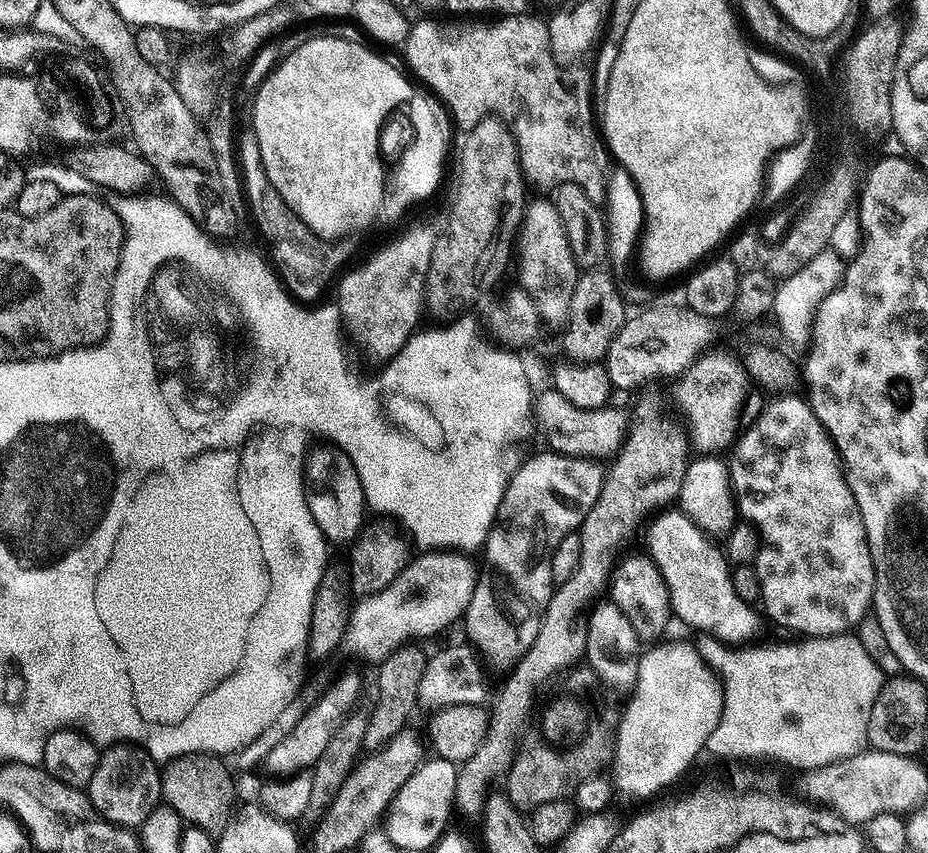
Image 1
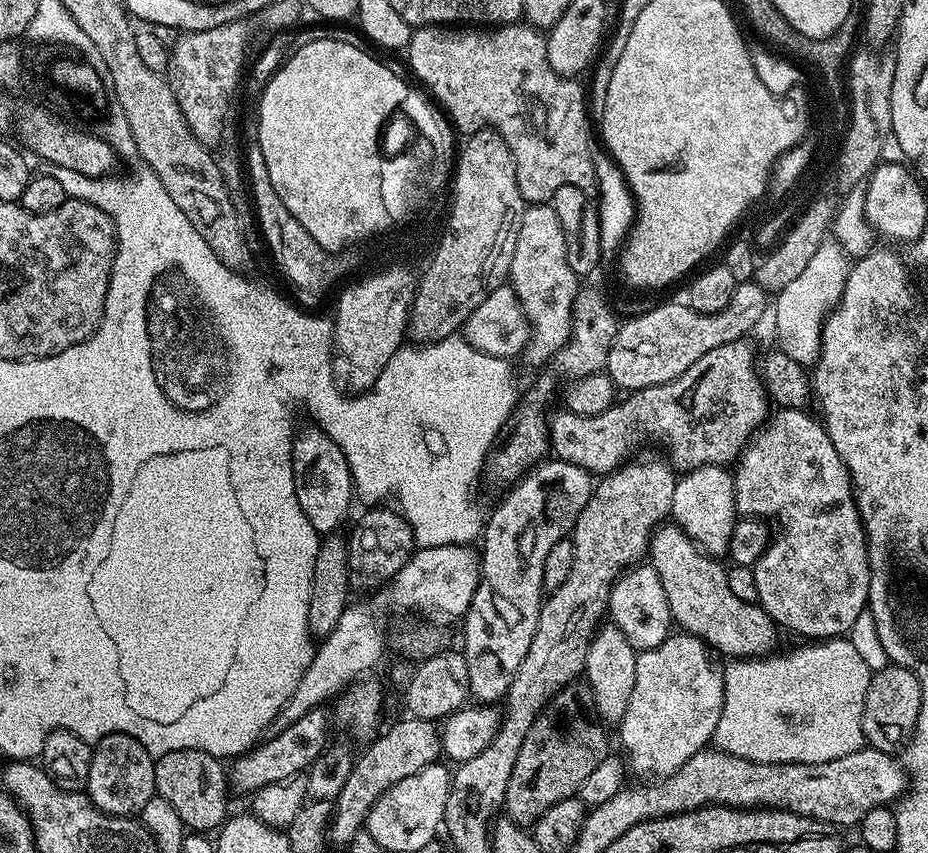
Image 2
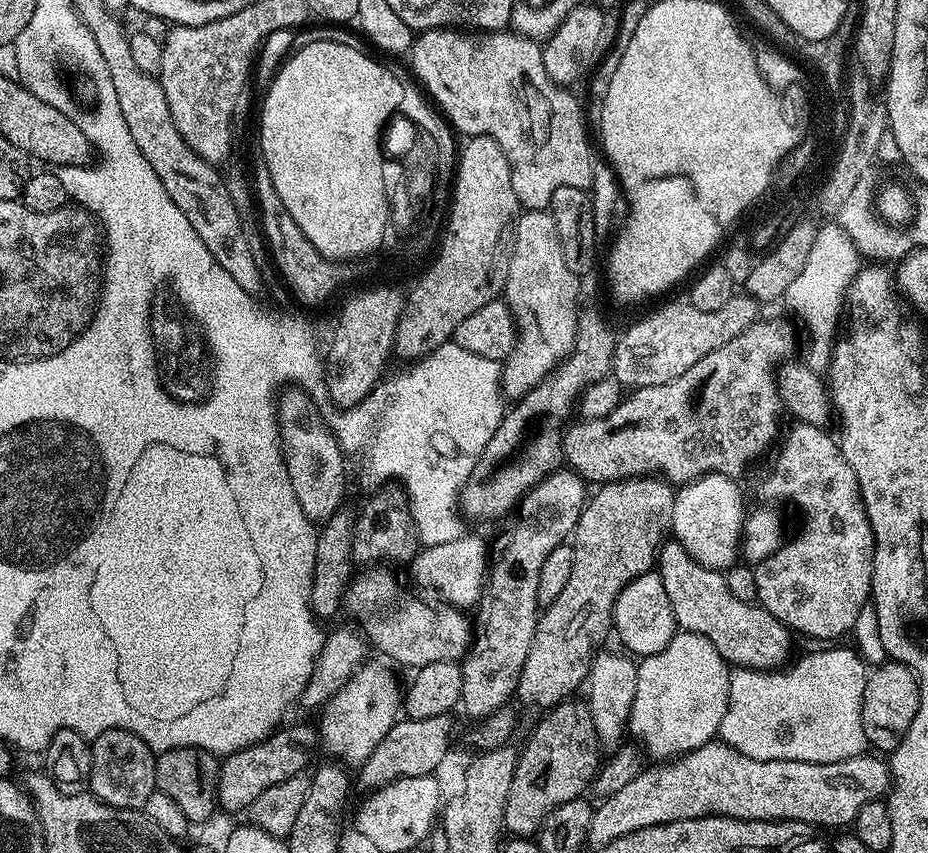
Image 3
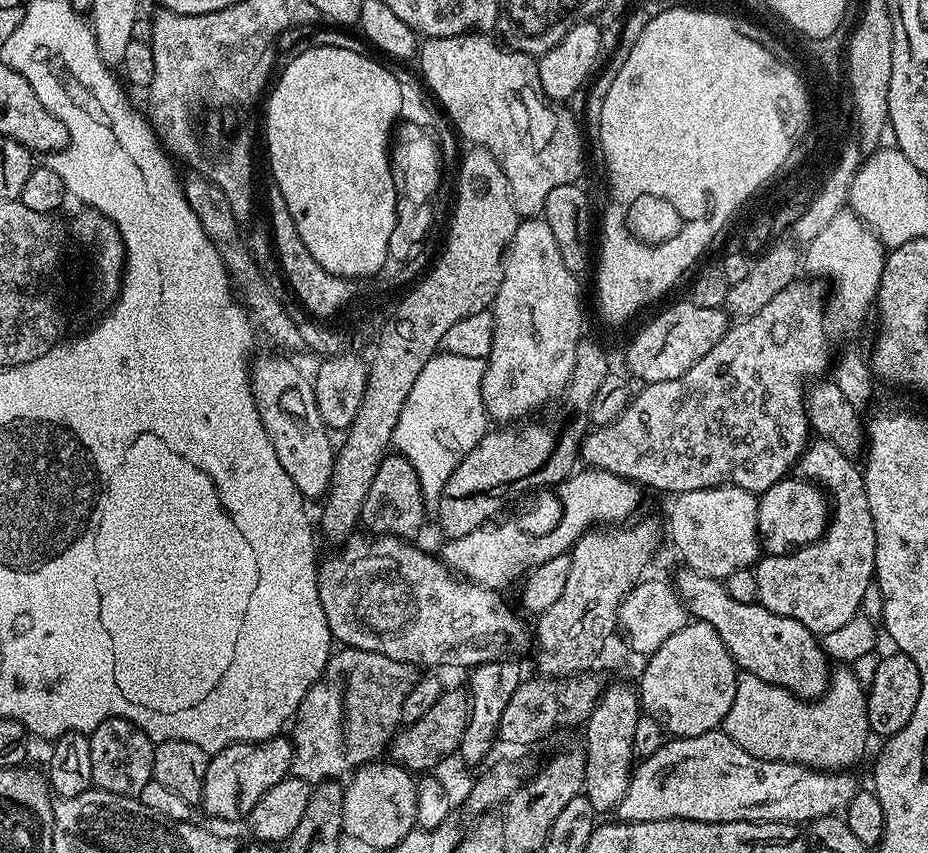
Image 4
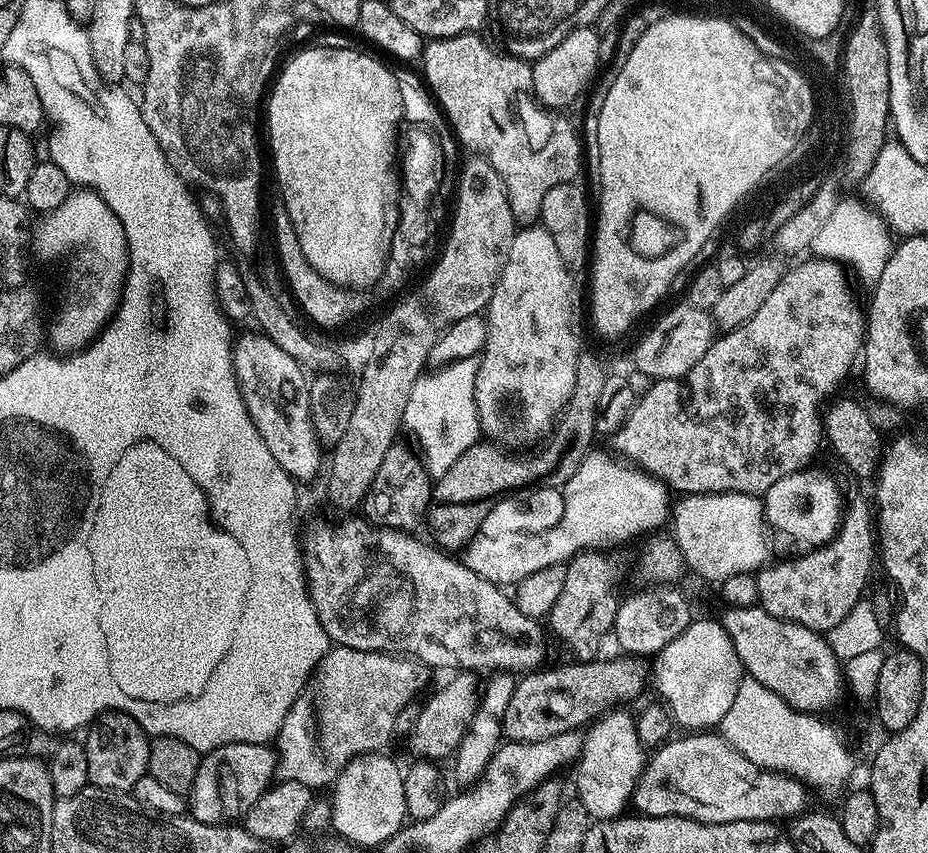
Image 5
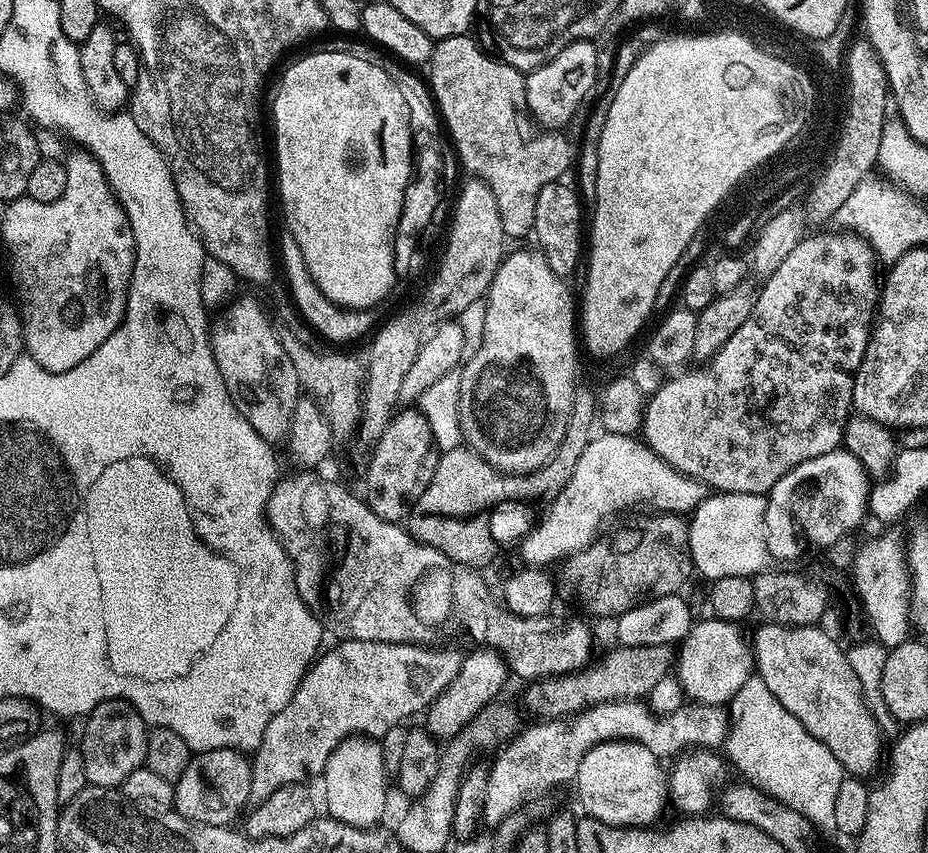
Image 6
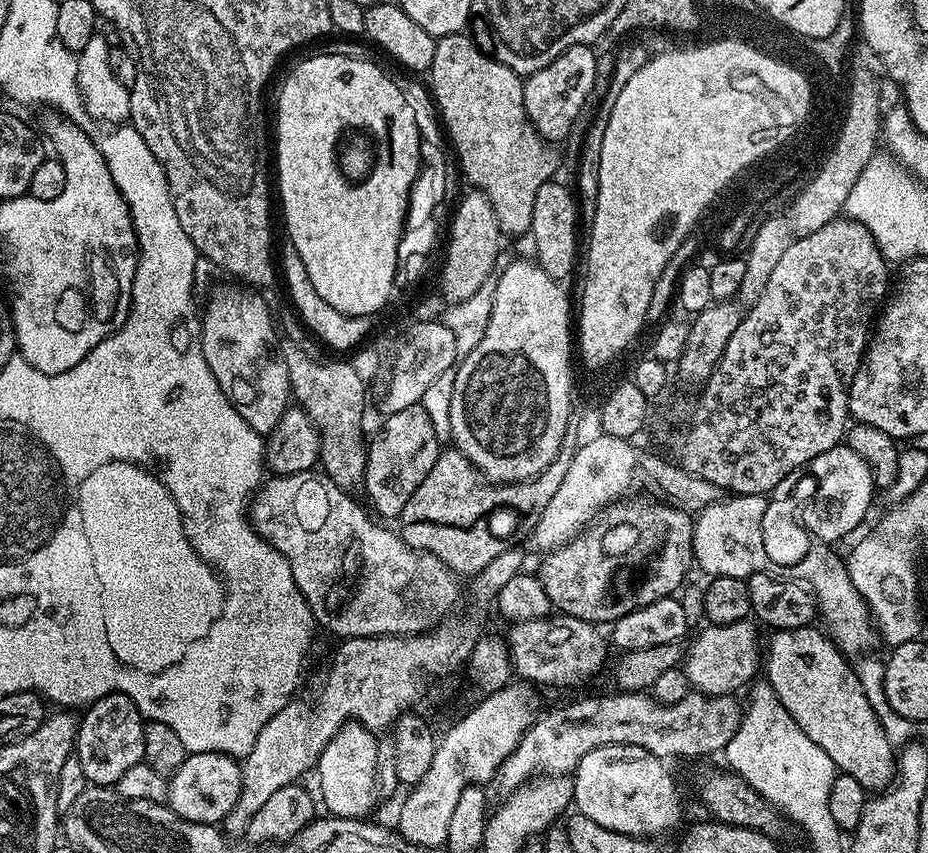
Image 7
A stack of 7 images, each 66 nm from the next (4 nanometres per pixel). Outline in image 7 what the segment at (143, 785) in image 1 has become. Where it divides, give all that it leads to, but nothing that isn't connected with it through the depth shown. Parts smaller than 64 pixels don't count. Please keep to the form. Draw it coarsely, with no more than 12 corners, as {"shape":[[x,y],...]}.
{"shape":[[126,694],[83,709],[74,754],[92,786],[143,761],[146,721]]}

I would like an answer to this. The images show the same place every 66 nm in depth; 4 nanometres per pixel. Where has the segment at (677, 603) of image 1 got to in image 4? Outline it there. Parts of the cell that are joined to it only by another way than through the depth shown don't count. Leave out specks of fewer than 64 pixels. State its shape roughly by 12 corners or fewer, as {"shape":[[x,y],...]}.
{"shape":[[681,567],[676,593],[737,669],[804,700],[824,695],[816,633],[717,577]]}

